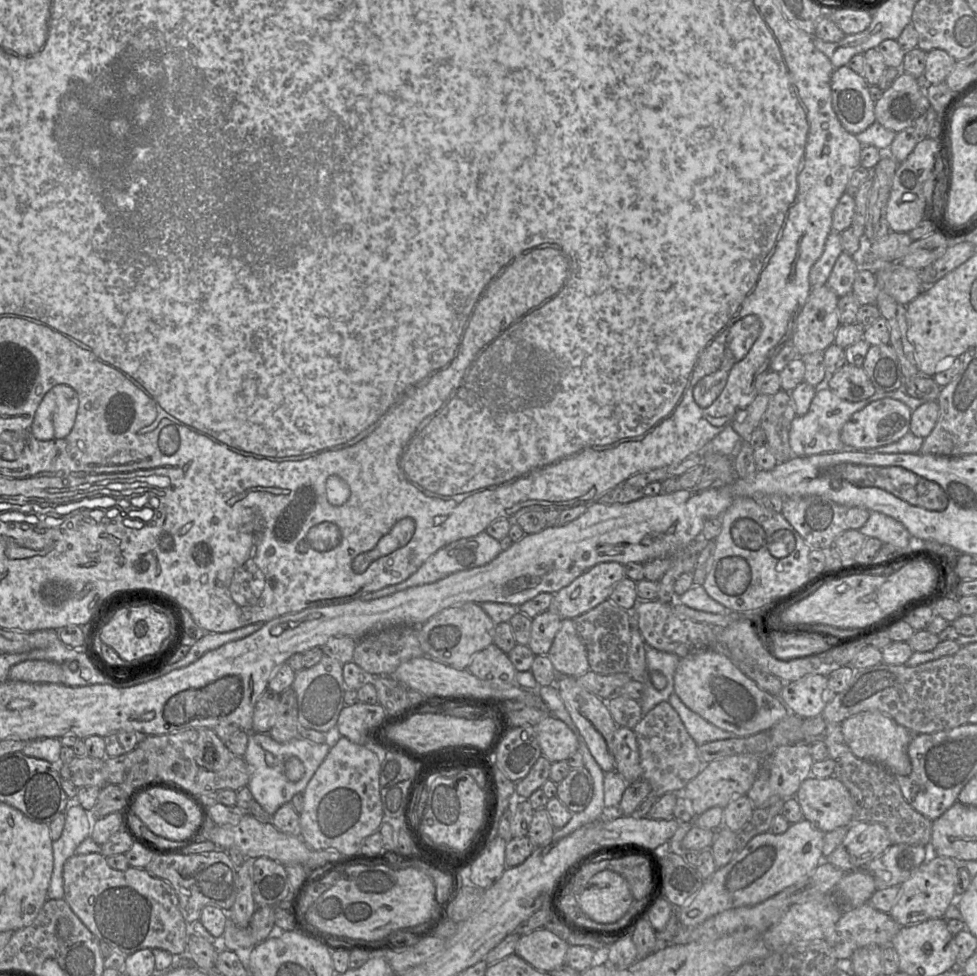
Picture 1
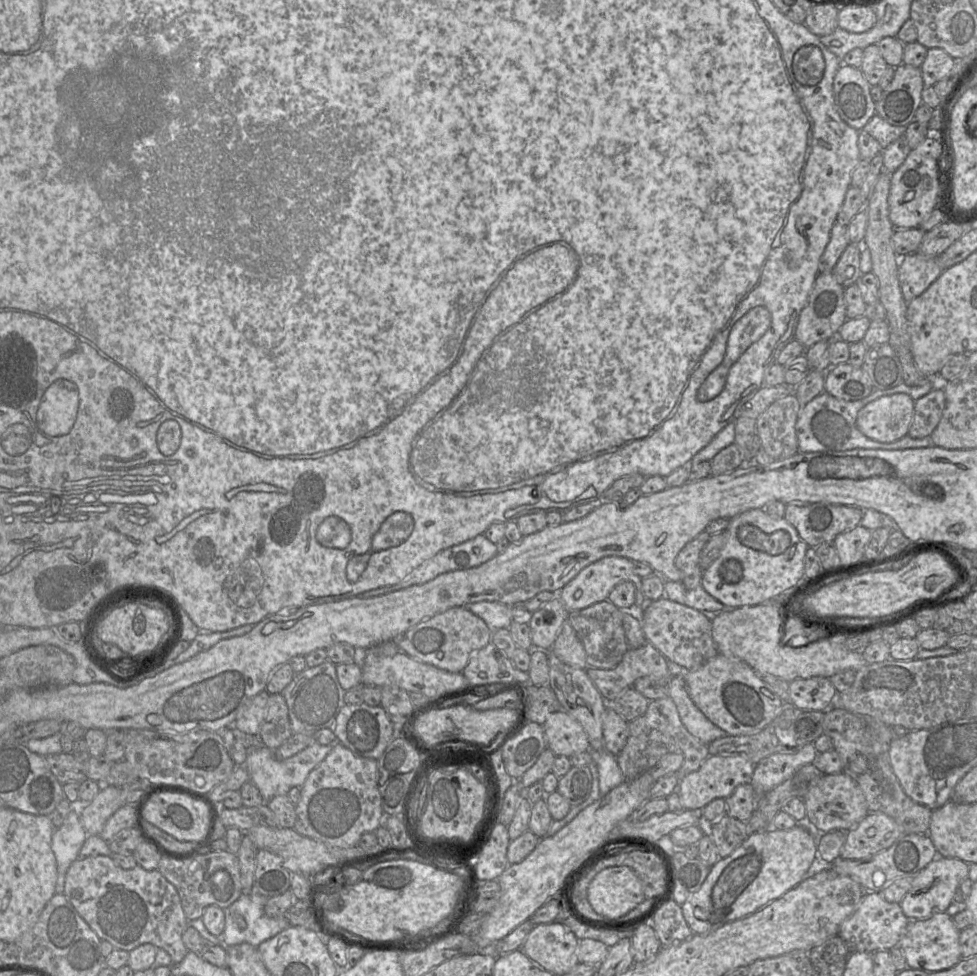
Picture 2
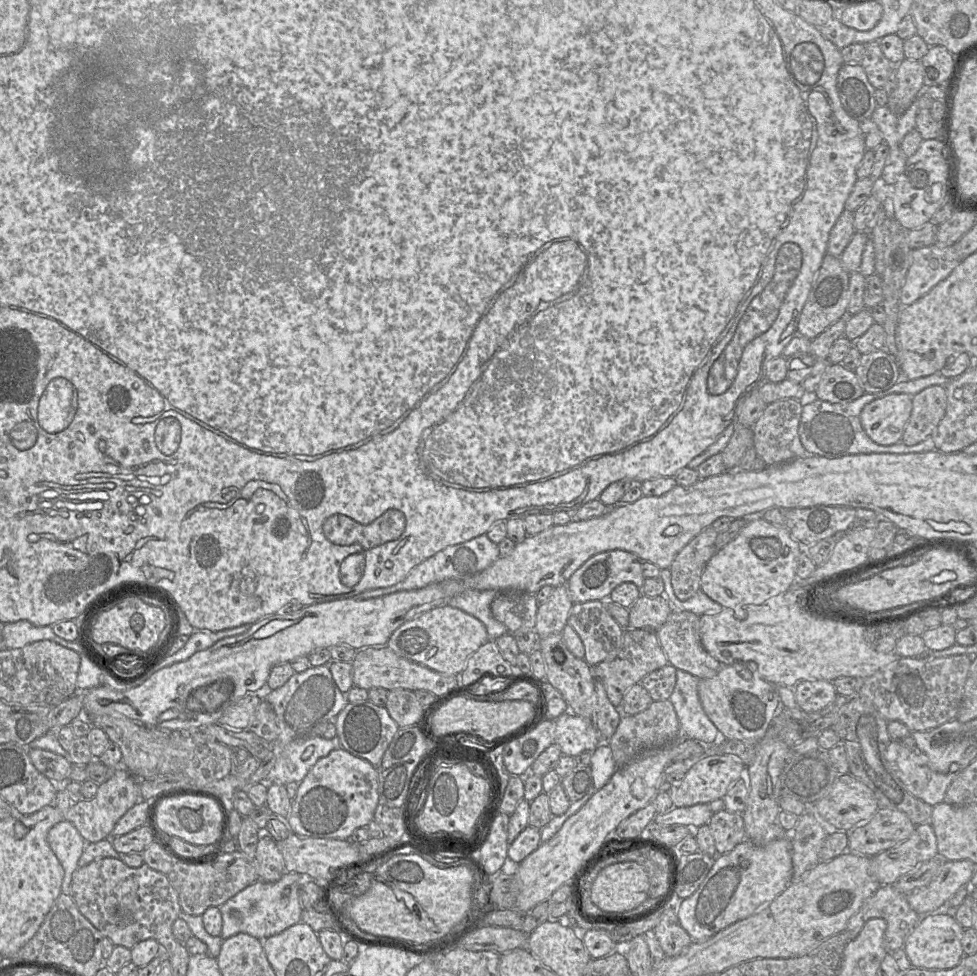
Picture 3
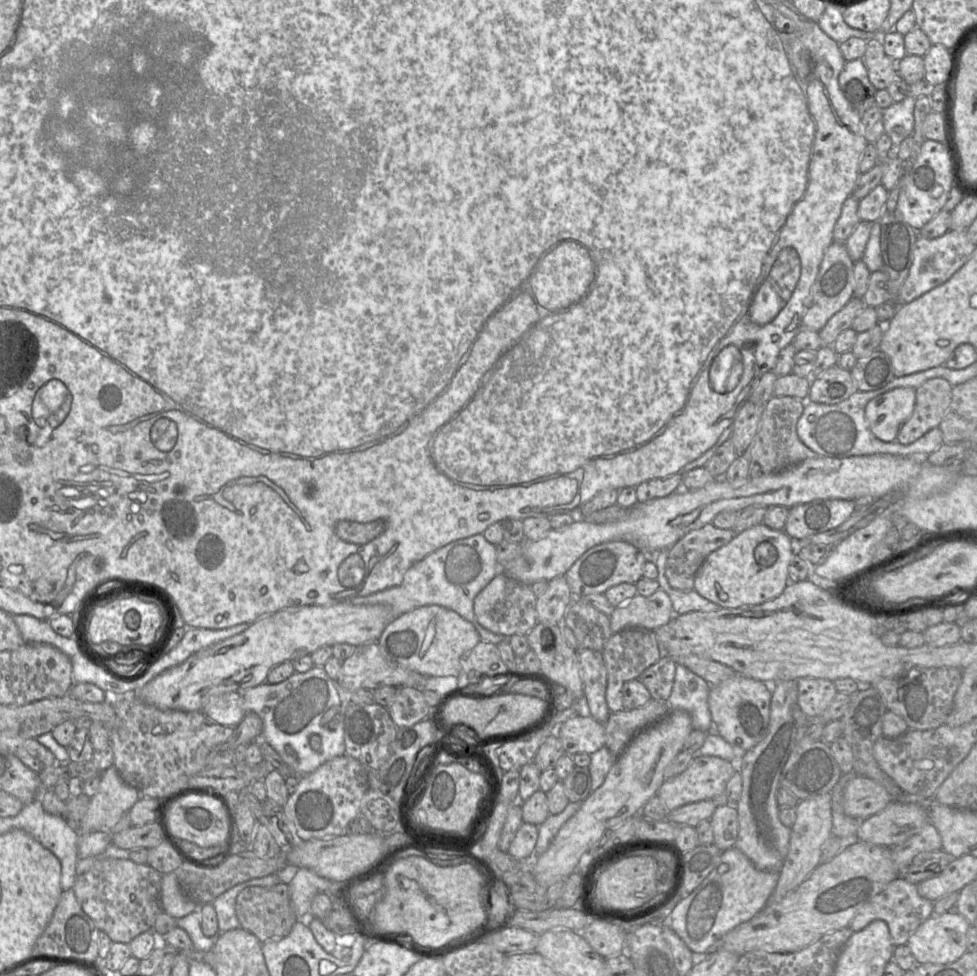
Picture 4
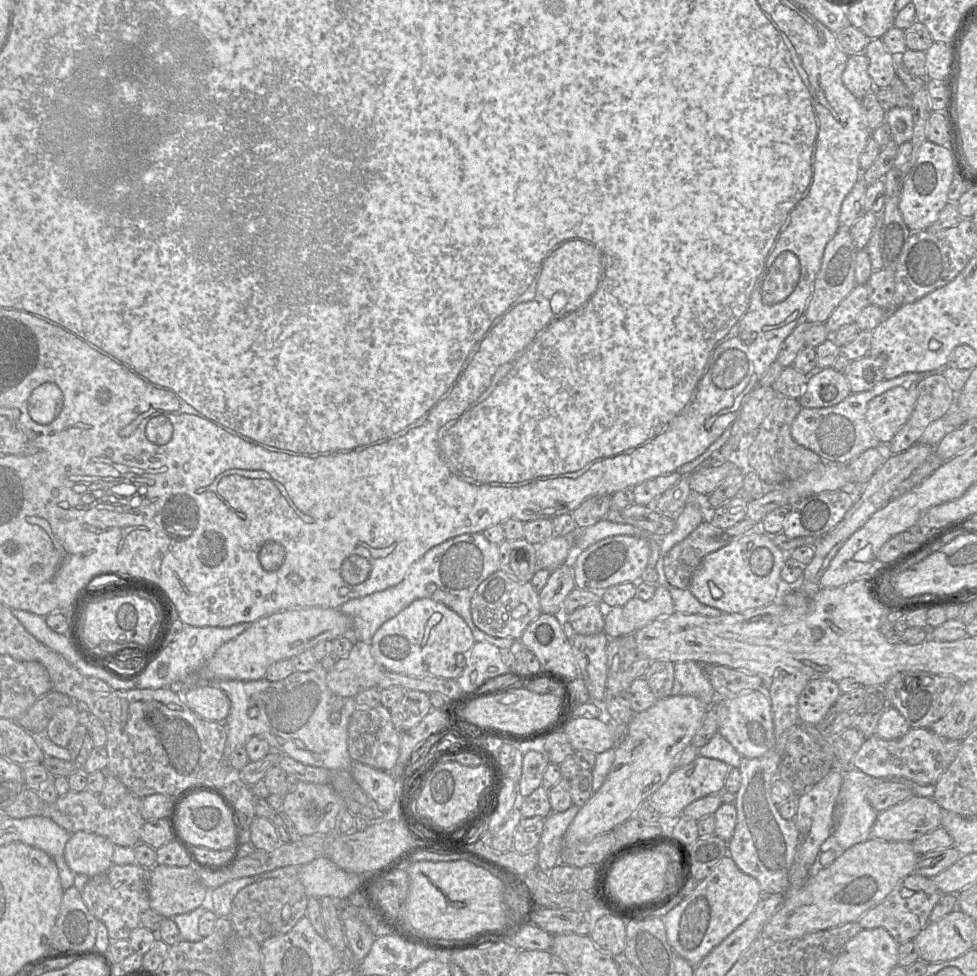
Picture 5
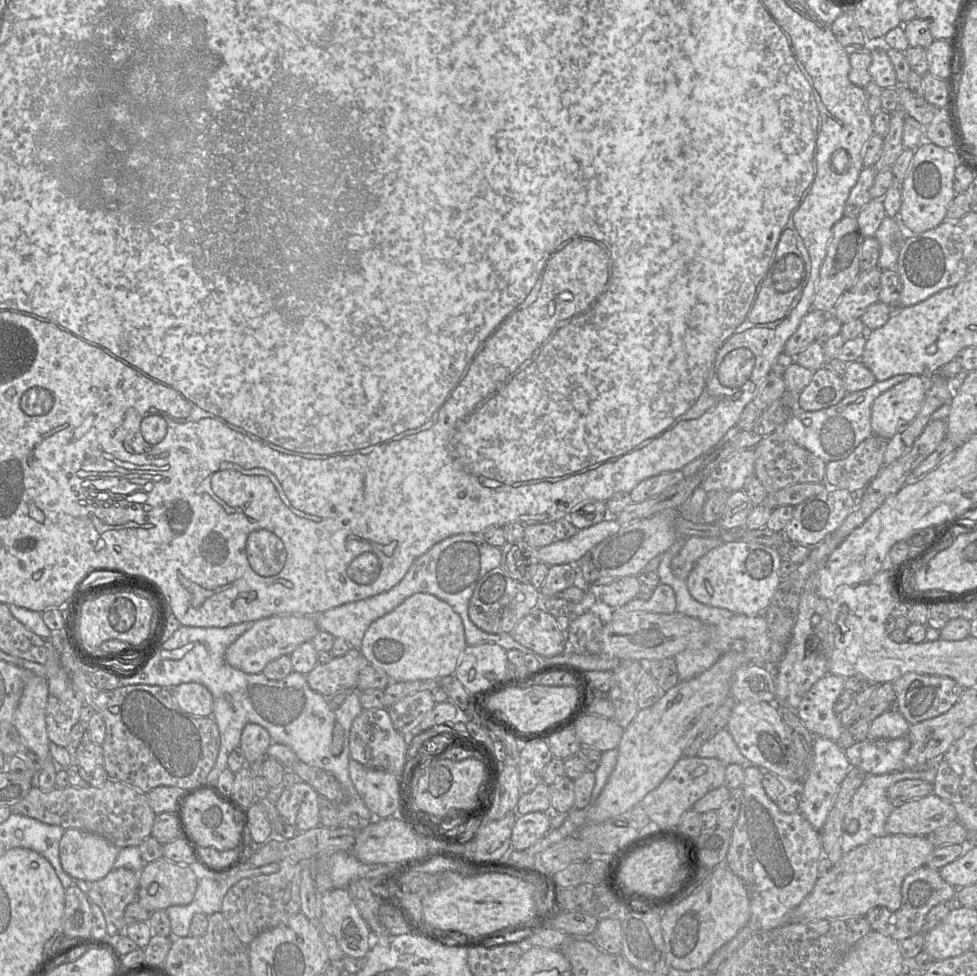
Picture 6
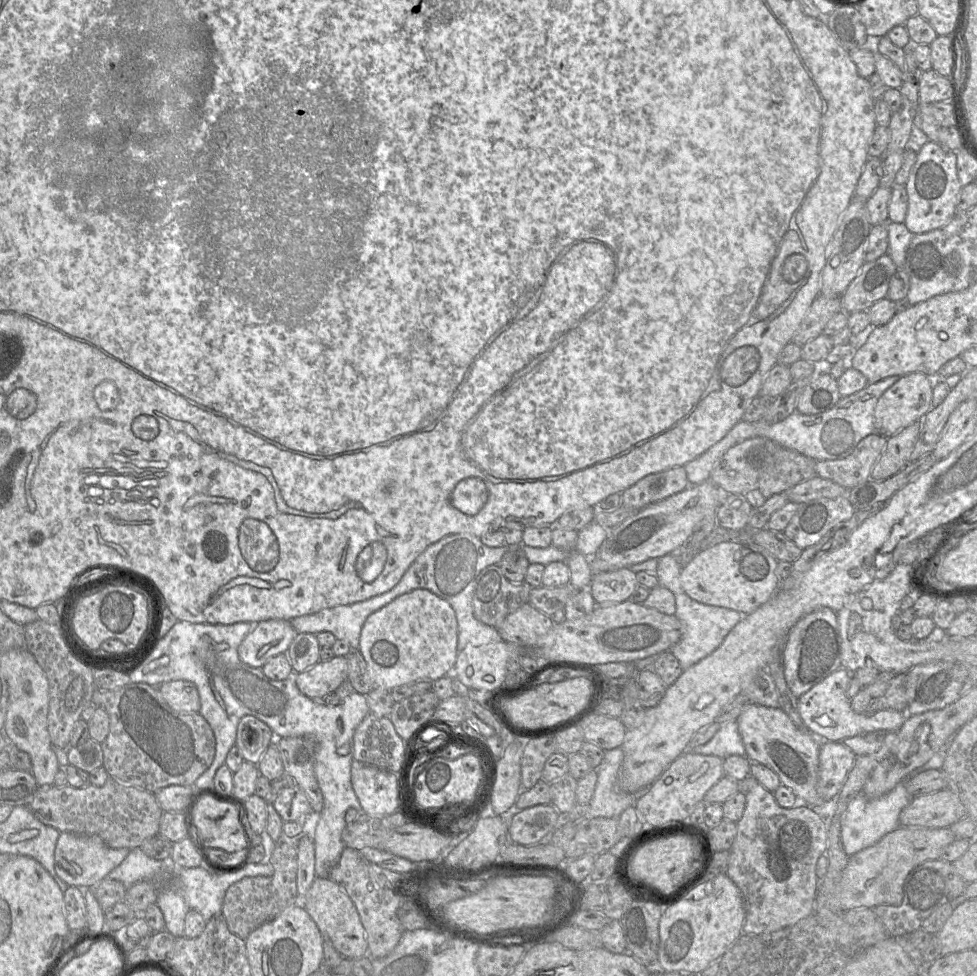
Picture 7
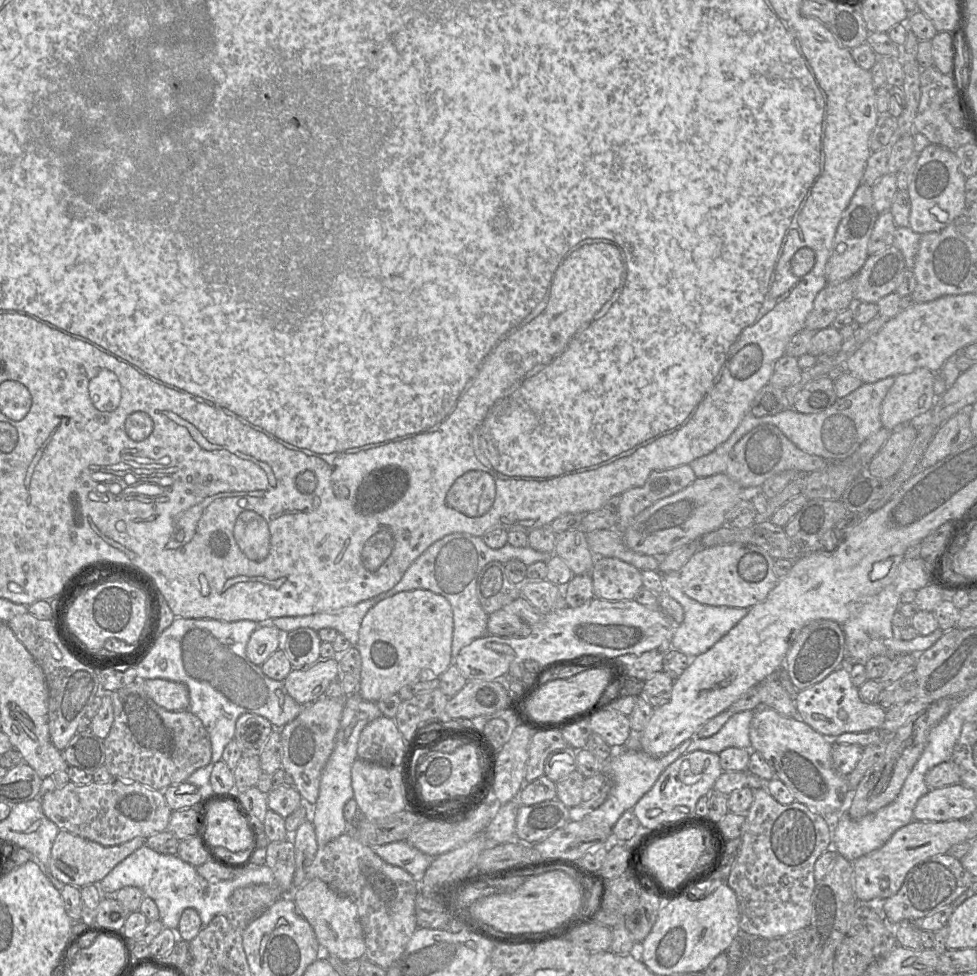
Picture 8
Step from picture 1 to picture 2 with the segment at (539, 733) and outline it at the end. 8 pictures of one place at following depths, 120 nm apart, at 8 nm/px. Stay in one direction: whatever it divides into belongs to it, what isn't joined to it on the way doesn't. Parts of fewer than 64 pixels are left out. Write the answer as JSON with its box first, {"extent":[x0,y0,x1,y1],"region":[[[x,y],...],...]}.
{"extent":[543,710,590,757],"region":[[[564,710],[550,714],[543,724],[543,731],[546,747],[556,756],[571,757],[590,750],[585,730]]]}

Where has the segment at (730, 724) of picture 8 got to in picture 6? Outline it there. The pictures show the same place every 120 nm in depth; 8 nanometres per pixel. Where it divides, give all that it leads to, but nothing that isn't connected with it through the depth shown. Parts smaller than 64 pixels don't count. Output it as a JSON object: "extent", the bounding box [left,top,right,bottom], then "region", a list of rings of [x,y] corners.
{"extent":[697,728,748,767],"region":[[[727,728],[720,730],[714,737],[707,740],[697,752],[697,756],[715,758],[724,765],[738,764],[745,767],[748,763]]]}

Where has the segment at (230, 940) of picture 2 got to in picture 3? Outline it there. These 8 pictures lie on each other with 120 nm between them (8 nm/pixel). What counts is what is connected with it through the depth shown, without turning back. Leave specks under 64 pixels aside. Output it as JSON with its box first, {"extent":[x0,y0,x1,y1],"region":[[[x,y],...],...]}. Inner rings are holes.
{"extent":[219,872,315,941],"region":[[[286,872],[276,882],[256,881],[247,886],[219,907],[222,915],[220,937],[225,940],[238,933],[246,933],[263,941],[297,924],[301,921],[303,911],[300,903],[300,886],[309,881],[315,880],[308,874]],[[285,887],[291,888],[288,897],[282,896],[282,890]],[[232,910],[238,910],[241,913],[241,918],[234,918],[231,915]]]}

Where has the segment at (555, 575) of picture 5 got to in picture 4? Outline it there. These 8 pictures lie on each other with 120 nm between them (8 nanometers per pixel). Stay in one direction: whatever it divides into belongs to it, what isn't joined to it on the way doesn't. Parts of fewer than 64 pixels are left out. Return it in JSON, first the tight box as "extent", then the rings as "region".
{"extent":[536,574,573,623],"region":[[[565,574],[549,581],[546,591],[536,601],[539,622],[561,623],[573,597]]]}

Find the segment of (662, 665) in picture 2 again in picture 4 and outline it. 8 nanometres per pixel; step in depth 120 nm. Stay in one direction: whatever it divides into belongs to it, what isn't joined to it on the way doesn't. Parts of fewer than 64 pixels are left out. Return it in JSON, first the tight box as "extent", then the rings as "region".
{"extent":[603,629,662,713],"region":[[[625,629],[613,633],[605,644],[603,659],[607,670],[606,702],[611,713],[623,709],[622,687],[640,675],[651,665],[655,664],[662,657],[654,631],[645,629]]]}

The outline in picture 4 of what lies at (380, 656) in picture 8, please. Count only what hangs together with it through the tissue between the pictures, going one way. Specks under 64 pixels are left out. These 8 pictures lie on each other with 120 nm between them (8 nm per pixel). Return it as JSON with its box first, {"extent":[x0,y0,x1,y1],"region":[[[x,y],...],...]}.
{"extent":[377,605,480,677],"region":[[[439,605],[421,606],[394,618],[377,640],[389,661],[429,677],[458,677],[465,657],[480,641],[471,622]]]}

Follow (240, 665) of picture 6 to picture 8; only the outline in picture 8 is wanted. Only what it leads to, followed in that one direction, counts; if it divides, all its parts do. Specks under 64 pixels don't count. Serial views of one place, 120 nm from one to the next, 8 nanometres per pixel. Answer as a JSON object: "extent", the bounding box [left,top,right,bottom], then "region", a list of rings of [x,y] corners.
{"extent":[246,623,282,666],"region":[[[270,623],[261,624],[248,640],[246,646],[248,659],[261,666],[272,653],[281,648],[282,634],[282,631]]]}

